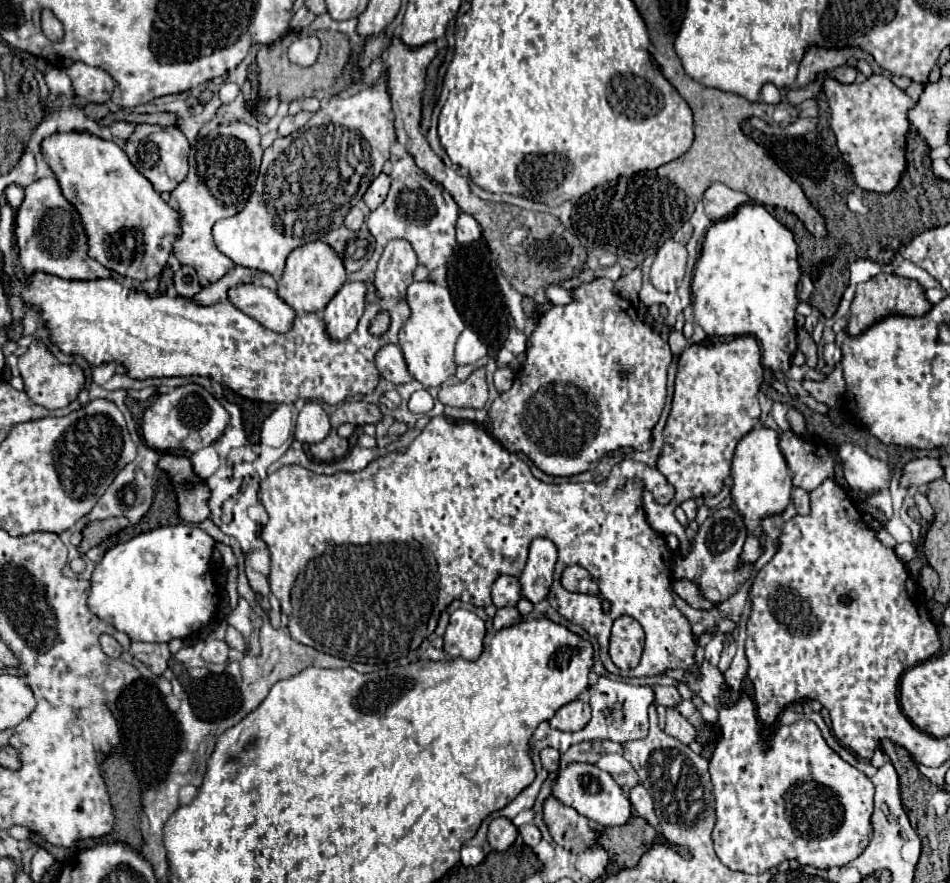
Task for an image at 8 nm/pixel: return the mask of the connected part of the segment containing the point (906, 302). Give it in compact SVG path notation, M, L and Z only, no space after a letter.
M880 273L874 279L870 279L866 283L860 283L856 287L856 297L854 297L852 307L850 307L850 321L848 321L846 333L850 337L856 337L862 331L866 331L868 327L872 327L874 323L878 323L878 321L882 321L884 317L890 317L890 315L922 317L924 313L930 311L930 307L932 305L926 301L924 291L916 281L908 281L904 277L894 277L894 275Z

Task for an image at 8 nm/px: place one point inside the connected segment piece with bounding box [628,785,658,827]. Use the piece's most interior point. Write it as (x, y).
(642, 802)

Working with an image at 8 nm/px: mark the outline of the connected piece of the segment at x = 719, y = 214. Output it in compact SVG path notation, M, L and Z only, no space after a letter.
M712 183L704 193L704 211L712 221L726 219L738 211L738 207L746 205L750 199L746 193L734 191L722 183Z

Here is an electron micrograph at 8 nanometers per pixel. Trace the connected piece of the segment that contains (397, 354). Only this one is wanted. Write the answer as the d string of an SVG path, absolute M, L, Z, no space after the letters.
M386 345L384 349L380 349L376 355L376 367L378 367L380 375L384 379L392 381L394 385L404 385L404 383L412 381L398 345Z

